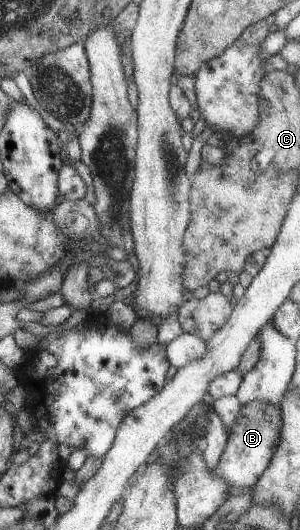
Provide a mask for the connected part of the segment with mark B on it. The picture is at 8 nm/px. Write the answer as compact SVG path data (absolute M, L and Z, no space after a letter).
M252 401L241 405L234 424L231 426L231 431L227 436L226 446L220 453L218 462L214 468L214 474L221 476L229 484L229 489L232 486L250 489L256 480L258 480L262 471L269 465L269 460L272 458L275 446L279 441L280 425L281 412L279 405L271 405L260 401Z

